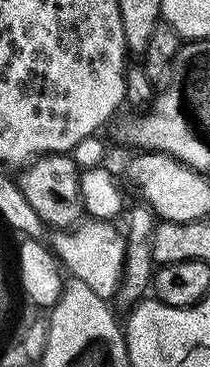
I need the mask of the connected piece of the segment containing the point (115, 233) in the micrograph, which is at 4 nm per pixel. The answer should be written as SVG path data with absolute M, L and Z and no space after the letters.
M83 220L65 230L55 232L53 252L73 280L88 283L96 295L110 299L118 292L118 280L122 278L122 264L126 254L126 238L121 228L109 221Z

